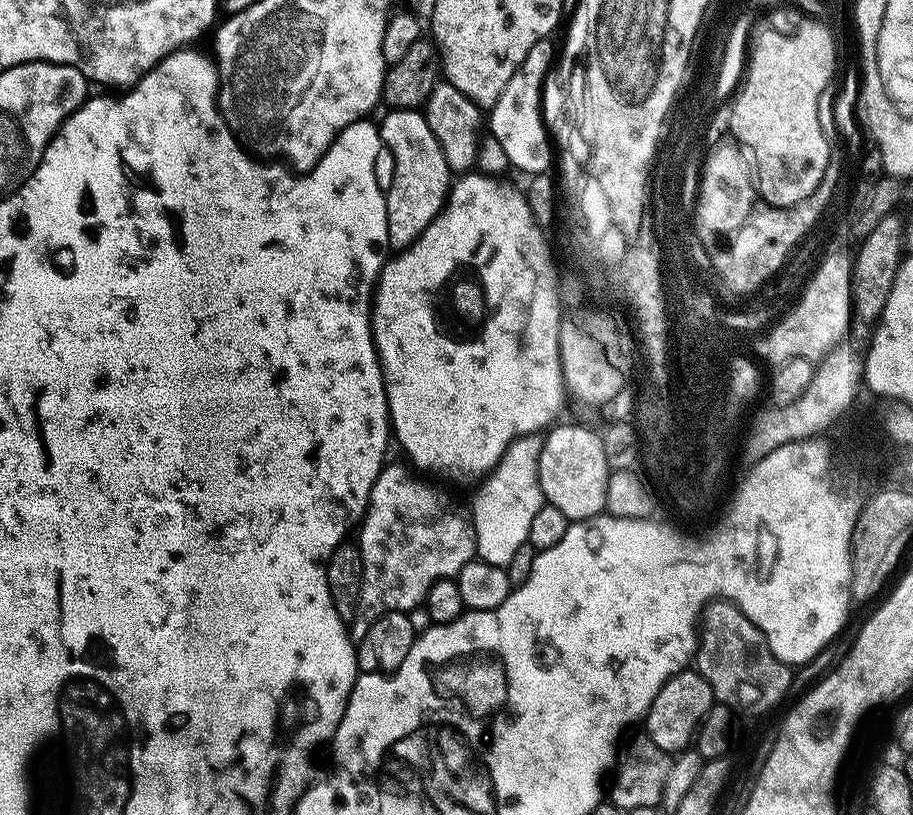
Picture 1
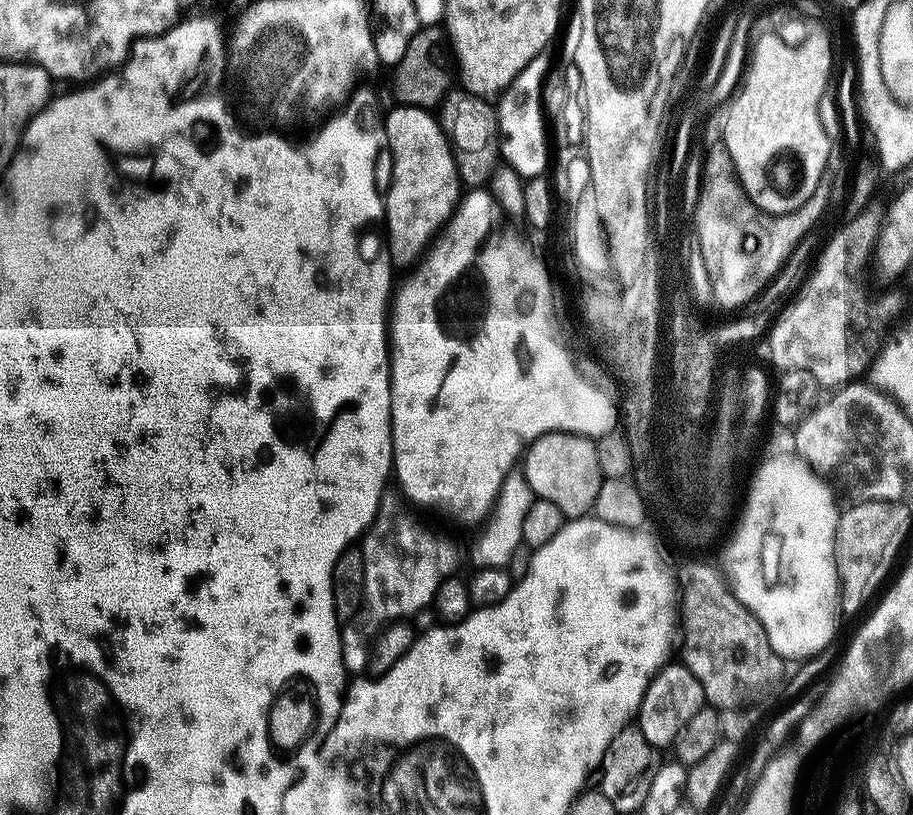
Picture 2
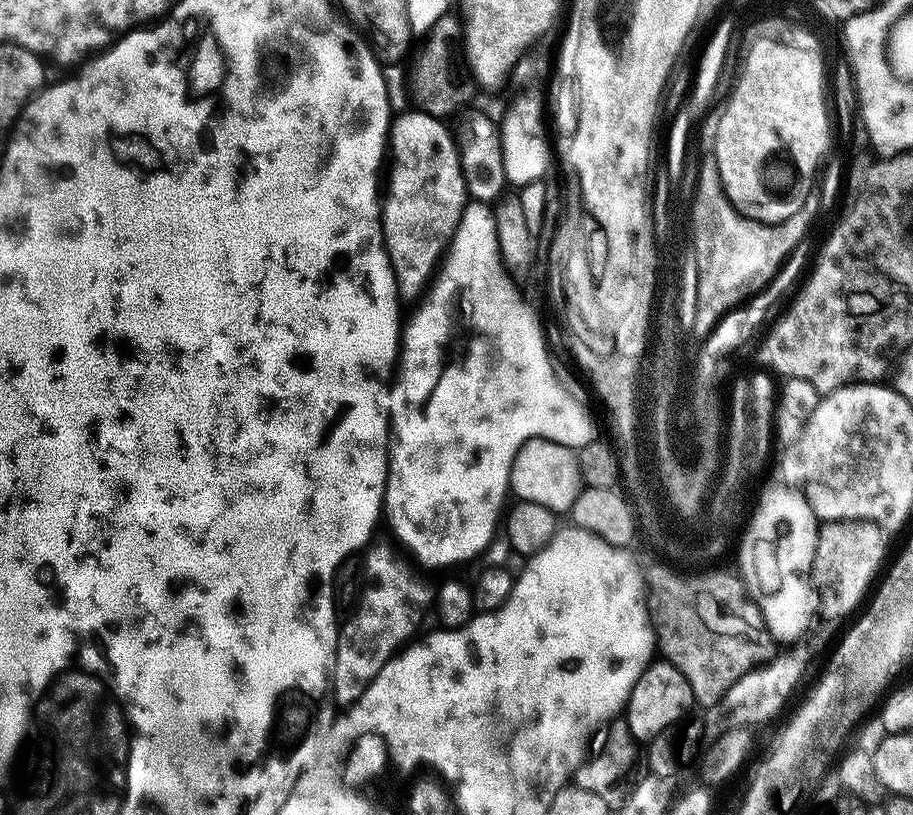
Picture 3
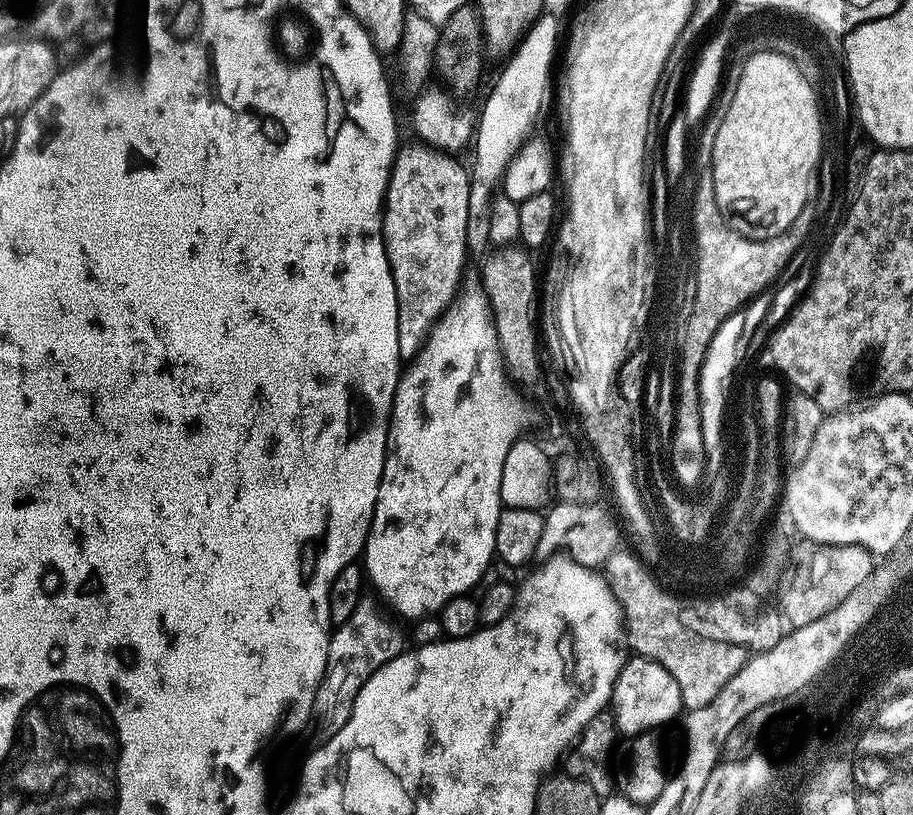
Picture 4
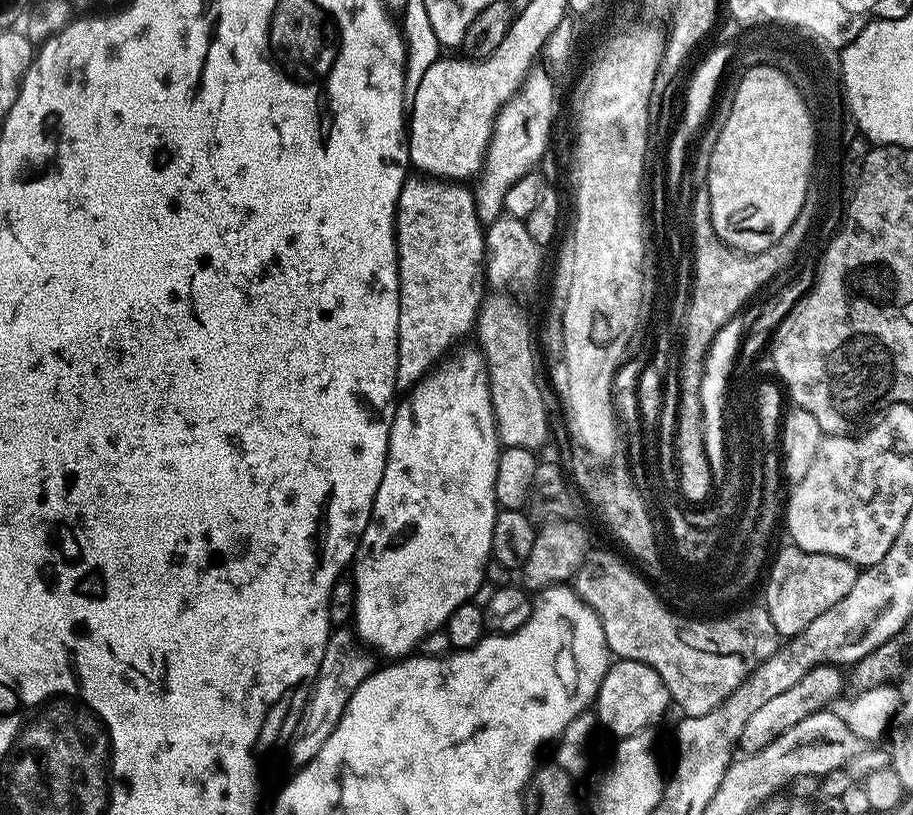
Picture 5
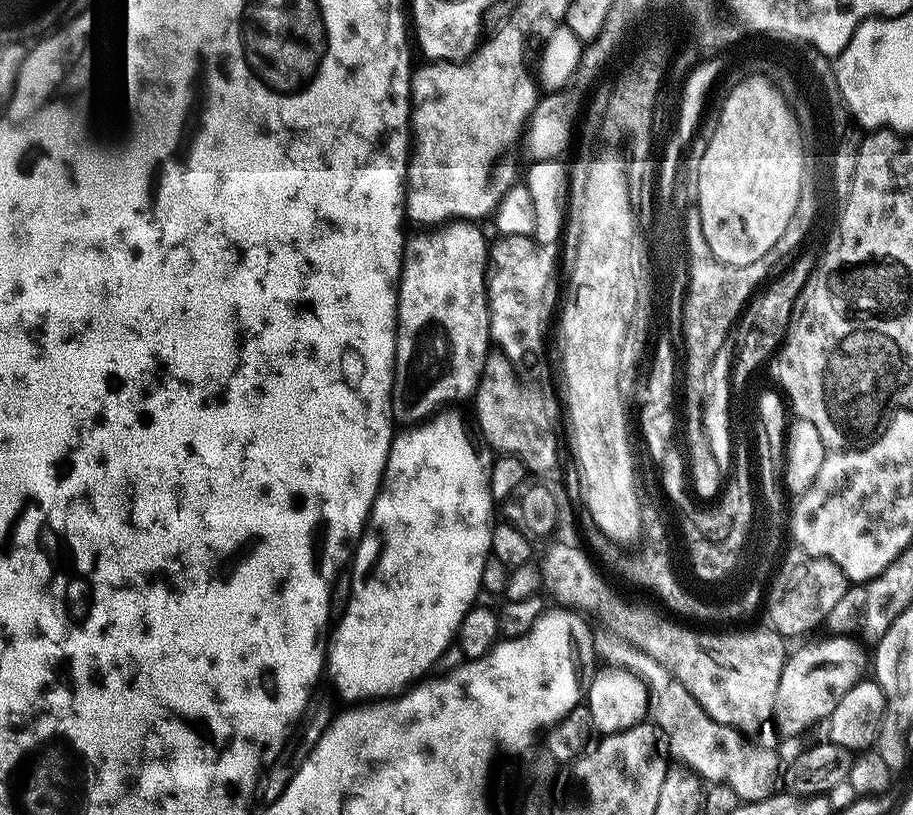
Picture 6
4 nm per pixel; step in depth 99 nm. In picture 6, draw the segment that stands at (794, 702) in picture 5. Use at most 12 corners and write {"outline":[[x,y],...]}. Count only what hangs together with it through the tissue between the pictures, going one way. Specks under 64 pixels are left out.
{"outline":[[838,634],[791,653],[771,723],[800,736],[865,675]]}

